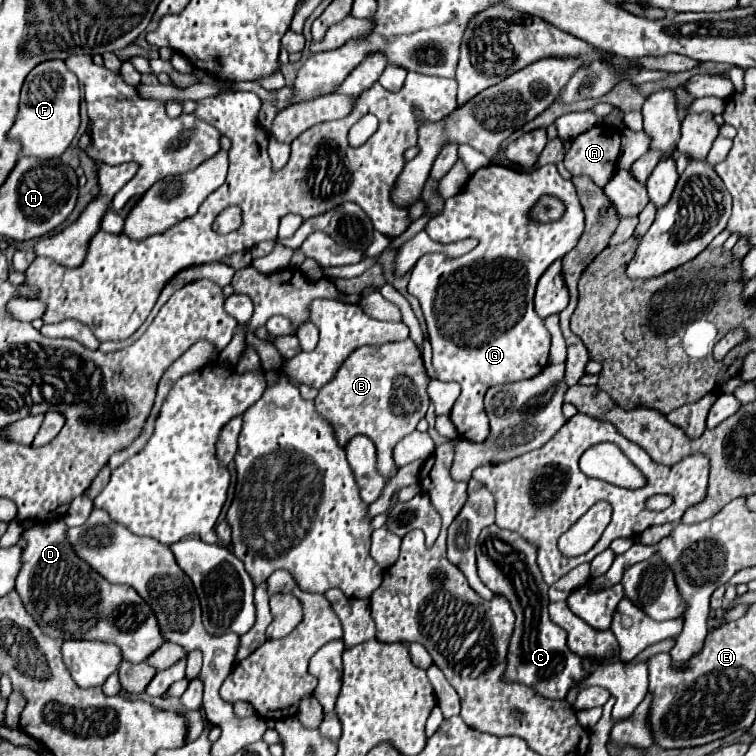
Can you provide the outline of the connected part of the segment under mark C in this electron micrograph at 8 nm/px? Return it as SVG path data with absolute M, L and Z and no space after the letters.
M492 524L484 528L476 544L478 576L494 594L504 596L516 614L506 678L528 684L546 698L564 700L576 684L588 678L588 672L582 668L582 658L566 646L564 628L552 624L548 616L548 584L538 568L536 552L536 546L524 540L520 534Z

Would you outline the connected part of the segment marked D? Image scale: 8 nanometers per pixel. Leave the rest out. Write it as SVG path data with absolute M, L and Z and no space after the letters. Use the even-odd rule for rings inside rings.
M54 522L34 524L28 532L22 534L22 540L24 556L22 570L16 578L16 590L22 596L26 612L52 638L102 640L120 646L124 656L118 668L122 688L130 694L144 692L144 688L158 672L146 664L146 658L162 644L166 644L150 606L132 586L110 584L98 572L92 572L92 568L76 556L72 544L66 538L66 530L54 528Z

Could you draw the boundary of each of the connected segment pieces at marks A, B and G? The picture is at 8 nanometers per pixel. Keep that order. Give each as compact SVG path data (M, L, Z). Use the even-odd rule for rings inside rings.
M598 124L572 140L572 146L564 158L564 166L572 176L586 174L600 188L604 188L616 172L620 140L622 136L618 128Z
M406 338L402 342L390 342L384 346L362 346L354 350L346 362L340 366L340 370L334 374L334 378L320 390L316 396L316 410L320 416L328 418L334 426L336 440L341 446L346 446L354 434L366 434L378 450L378 468L380 472L390 478L394 472L394 460L392 460L392 448L410 432L416 430L416 424L426 416L430 396L426 392L428 388L428 376L422 364L422 354L418 346Z
M490 164L476 170L468 178L466 186L456 196L446 200L444 210L436 216L436 226L458 228L458 238L478 238L478 246L460 258L450 258L438 252L424 254L410 274L408 292L418 298L422 306L428 338L434 350L432 364L438 372L438 380L458 382L462 386L462 392L450 414L454 426L458 428L458 434L472 442L484 442L488 436L489 424L484 412L486 390L498 382L532 378L548 364L550 334L544 326L544 320L534 310L534 290L544 270L578 244L584 230L584 212L574 184L570 180L564 180L554 164L542 166L530 174L518 172L508 166ZM544 194L554 195L564 203L566 209L560 220L542 224L529 218L530 208Z

